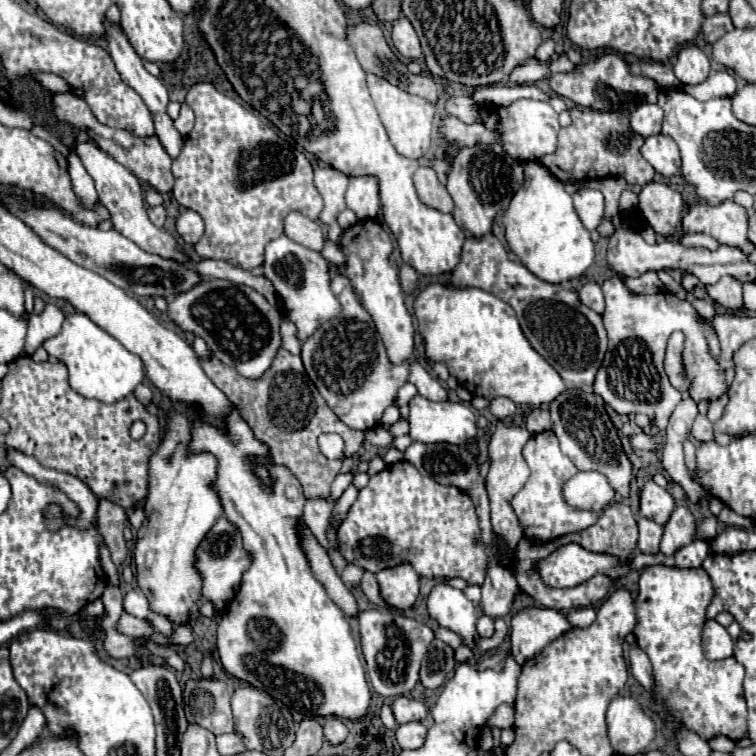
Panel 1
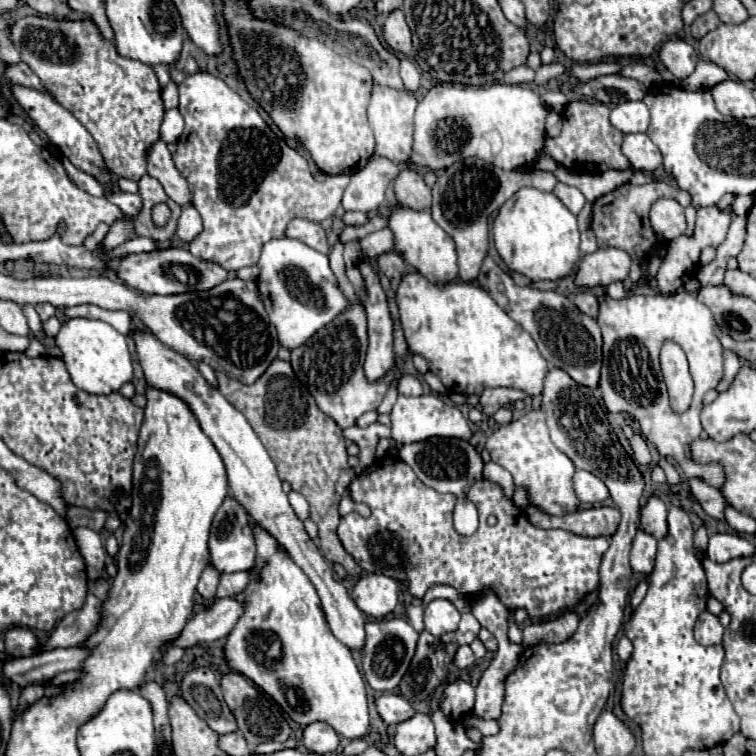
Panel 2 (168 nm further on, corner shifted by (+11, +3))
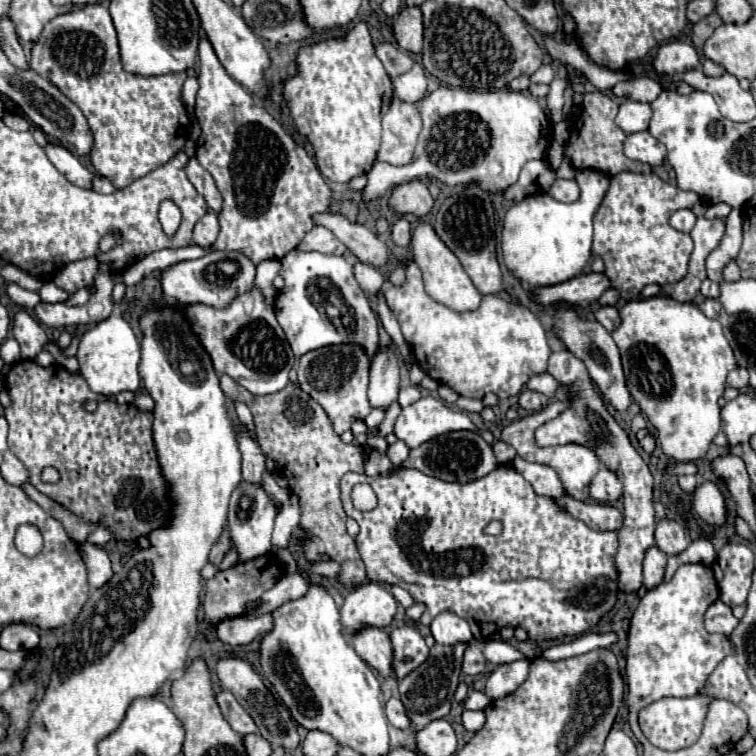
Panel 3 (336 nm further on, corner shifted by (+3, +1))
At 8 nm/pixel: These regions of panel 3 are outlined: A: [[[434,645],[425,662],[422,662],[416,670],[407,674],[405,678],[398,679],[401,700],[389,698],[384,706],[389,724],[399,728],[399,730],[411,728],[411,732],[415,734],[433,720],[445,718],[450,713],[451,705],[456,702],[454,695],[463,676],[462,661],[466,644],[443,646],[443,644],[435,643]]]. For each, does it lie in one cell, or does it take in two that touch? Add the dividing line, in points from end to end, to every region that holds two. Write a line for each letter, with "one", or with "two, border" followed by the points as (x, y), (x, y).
A: two, border (401, 700), (406, 714), (411, 727)

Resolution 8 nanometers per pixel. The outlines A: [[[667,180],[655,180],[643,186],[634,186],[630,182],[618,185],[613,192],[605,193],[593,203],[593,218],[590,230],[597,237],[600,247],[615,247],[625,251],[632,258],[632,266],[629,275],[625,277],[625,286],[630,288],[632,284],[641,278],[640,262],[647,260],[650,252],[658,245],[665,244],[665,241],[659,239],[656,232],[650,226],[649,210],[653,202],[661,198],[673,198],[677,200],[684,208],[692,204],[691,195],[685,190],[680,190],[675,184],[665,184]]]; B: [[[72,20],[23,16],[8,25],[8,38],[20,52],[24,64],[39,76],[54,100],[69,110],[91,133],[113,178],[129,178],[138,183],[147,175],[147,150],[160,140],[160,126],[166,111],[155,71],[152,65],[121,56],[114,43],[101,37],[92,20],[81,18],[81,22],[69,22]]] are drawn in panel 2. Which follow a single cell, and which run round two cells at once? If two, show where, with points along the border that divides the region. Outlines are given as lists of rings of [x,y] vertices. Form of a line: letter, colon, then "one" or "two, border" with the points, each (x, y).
A: one
B: one

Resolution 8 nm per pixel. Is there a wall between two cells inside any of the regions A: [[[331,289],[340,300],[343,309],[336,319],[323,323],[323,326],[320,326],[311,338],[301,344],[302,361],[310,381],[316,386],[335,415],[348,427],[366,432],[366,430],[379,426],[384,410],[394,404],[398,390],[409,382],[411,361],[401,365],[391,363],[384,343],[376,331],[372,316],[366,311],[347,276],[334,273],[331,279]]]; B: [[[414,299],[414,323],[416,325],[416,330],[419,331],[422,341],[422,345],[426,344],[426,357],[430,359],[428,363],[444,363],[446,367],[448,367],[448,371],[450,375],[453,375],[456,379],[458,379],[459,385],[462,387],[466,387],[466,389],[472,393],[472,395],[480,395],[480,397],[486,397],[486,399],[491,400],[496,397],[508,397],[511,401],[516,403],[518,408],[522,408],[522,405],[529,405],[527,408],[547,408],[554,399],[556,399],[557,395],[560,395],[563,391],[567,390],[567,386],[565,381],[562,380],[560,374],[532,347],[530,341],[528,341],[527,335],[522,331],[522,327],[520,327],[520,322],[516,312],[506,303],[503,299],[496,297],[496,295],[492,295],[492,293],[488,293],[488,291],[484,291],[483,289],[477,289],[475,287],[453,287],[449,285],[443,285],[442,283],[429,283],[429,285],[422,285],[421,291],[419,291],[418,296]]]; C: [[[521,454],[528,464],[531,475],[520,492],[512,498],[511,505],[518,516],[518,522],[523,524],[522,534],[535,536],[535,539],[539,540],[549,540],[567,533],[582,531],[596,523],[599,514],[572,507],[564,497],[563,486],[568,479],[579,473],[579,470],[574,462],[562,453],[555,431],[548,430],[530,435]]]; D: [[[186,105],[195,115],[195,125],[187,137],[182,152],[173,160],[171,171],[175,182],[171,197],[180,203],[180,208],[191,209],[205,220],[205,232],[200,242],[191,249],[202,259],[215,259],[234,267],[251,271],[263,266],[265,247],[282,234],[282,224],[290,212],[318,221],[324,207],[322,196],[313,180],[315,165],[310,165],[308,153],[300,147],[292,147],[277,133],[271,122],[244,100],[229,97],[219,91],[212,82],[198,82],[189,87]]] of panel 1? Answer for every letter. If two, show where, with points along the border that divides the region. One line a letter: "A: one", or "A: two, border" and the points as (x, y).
A: one
B: one
C: one
D: one

